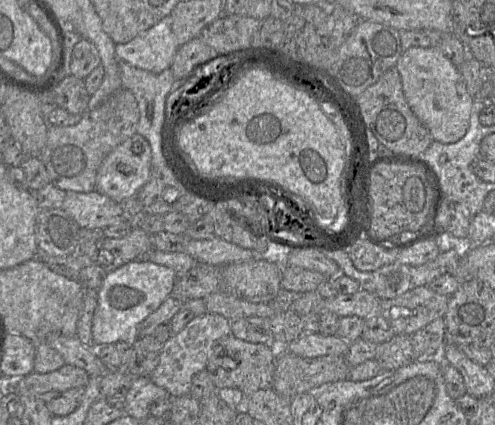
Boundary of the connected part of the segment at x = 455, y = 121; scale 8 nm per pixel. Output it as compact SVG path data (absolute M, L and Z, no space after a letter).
M438 46L408 48L398 58L395 68L407 104L428 130L432 140L443 144L459 141L469 127L473 99L466 90L458 68Z

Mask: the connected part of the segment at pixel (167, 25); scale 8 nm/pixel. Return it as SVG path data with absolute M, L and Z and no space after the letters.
M170 15L129 42L115 46L115 53L120 61L152 73L161 73L170 68L177 50Z

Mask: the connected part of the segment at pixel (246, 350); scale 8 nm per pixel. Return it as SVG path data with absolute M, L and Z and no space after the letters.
M229 334L219 340L217 340L211 350L211 354L209 356L208 362L207 362L207 367L206 371L210 375L216 390L222 389L222 388L234 388L240 390L246 397L250 396L254 392L260 390L260 389L268 389L268 388L273 388L273 377L275 373L275 358L277 356L277 348L273 346L273 334L272 334L272 344L256 344L256 343L250 343L247 341L243 341L241 339L236 338L232 334Z

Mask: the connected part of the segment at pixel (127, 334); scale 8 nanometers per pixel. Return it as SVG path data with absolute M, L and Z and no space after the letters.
M140 259L130 261L106 273L98 291L98 303L92 318L92 336L96 346L132 342L140 324L172 294L177 274L170 267Z

